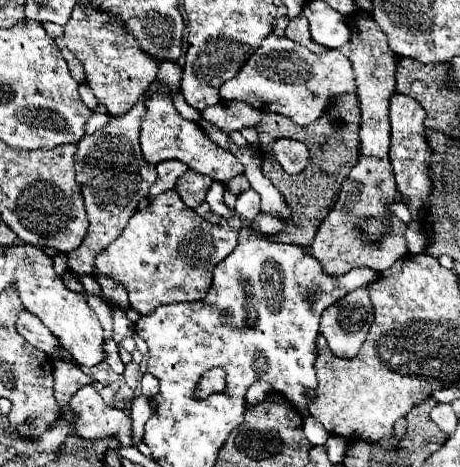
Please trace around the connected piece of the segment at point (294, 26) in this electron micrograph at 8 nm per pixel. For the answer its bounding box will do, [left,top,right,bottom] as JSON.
[286,16,330,54]

